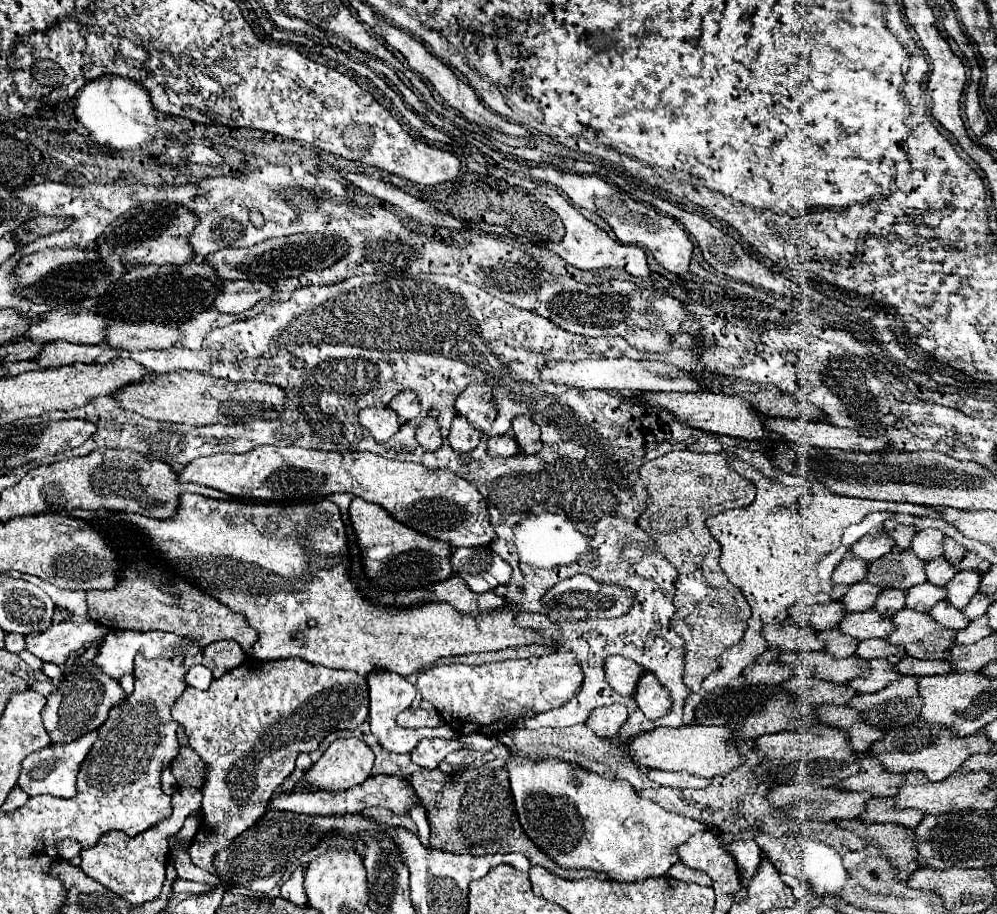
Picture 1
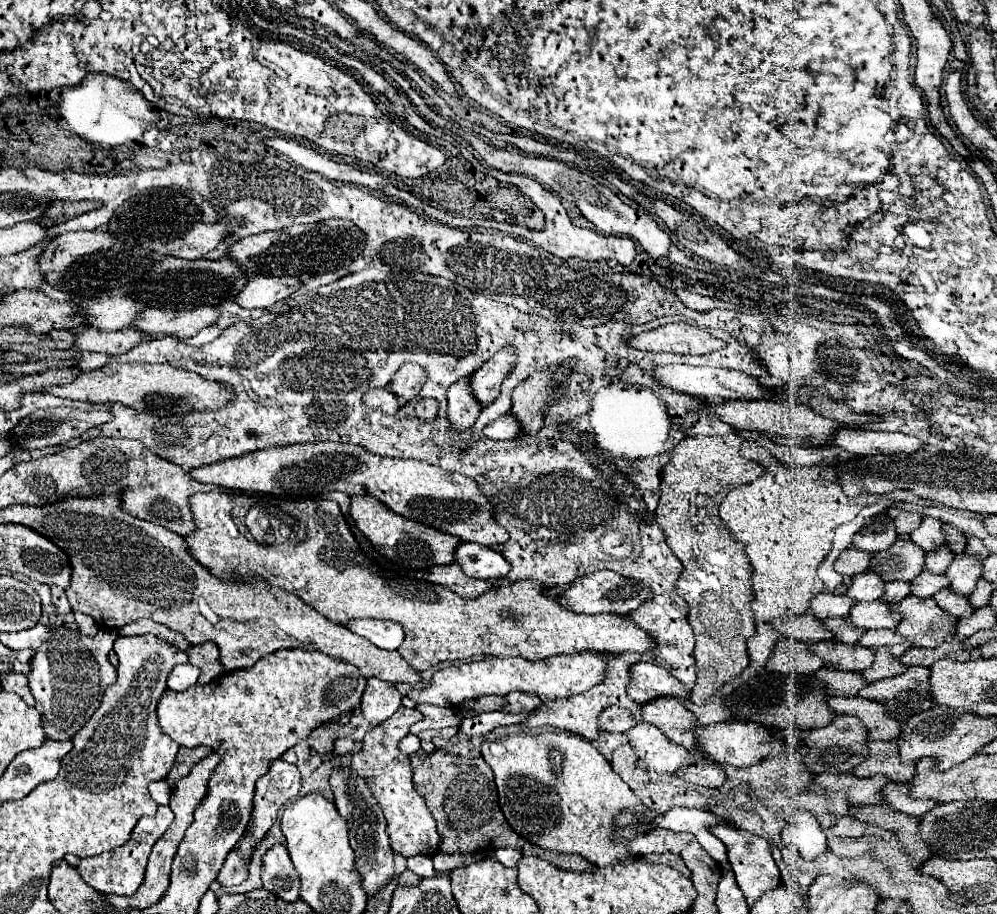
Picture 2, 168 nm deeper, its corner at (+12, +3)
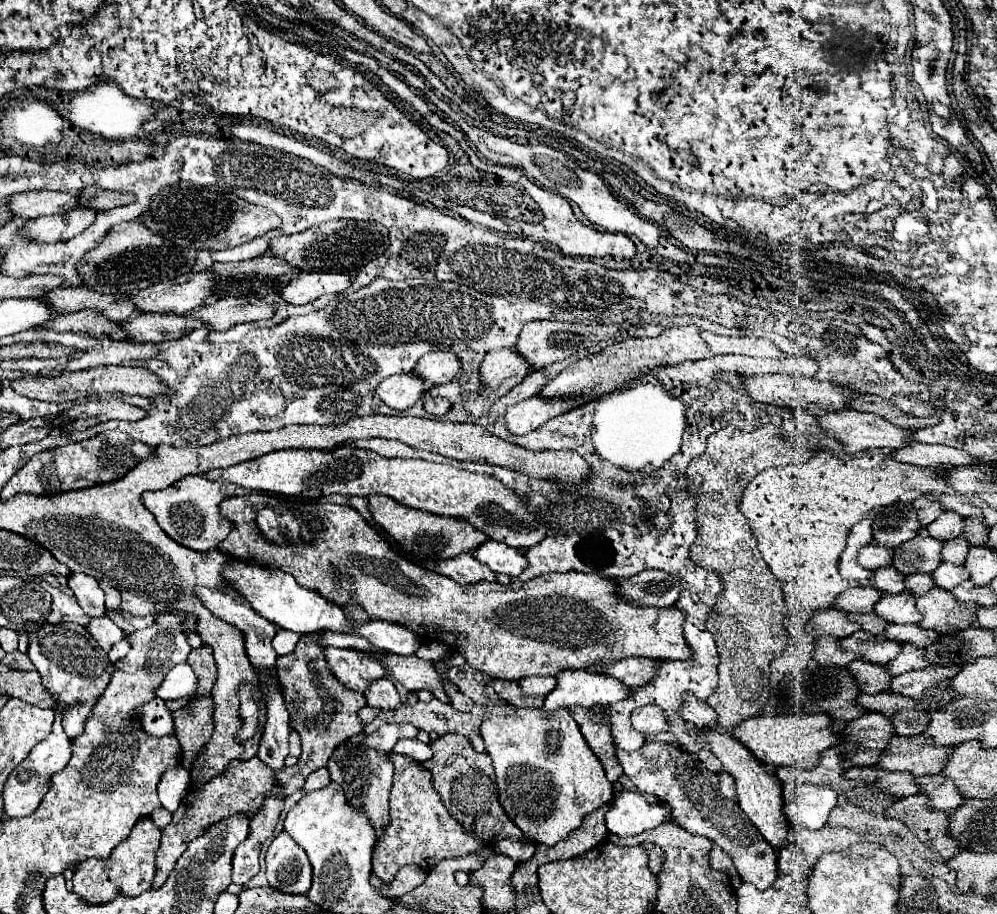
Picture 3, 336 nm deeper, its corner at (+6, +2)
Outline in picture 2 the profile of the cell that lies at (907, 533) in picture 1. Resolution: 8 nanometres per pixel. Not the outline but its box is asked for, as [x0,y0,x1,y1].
[895,512,921,536]

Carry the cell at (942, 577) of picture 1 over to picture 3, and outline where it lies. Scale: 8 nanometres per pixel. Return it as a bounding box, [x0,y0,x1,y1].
[943,535,969,565]

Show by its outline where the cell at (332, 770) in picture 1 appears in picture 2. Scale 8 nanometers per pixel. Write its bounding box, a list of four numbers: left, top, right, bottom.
[333,738,353,756]

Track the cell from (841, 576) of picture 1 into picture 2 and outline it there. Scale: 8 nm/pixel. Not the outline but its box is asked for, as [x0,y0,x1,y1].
[835,548,871,578]

